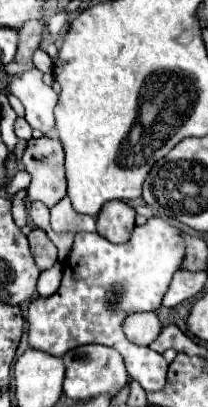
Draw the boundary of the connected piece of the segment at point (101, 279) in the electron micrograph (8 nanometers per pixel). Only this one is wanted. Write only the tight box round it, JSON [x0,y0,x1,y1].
[28,217,184,391]

